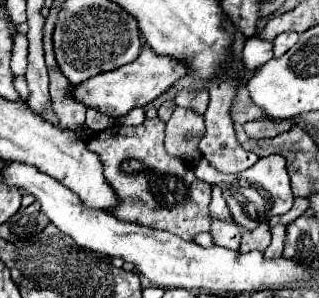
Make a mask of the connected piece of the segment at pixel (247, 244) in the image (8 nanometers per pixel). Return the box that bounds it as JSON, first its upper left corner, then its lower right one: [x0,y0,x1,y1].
[240,225,270,253]

